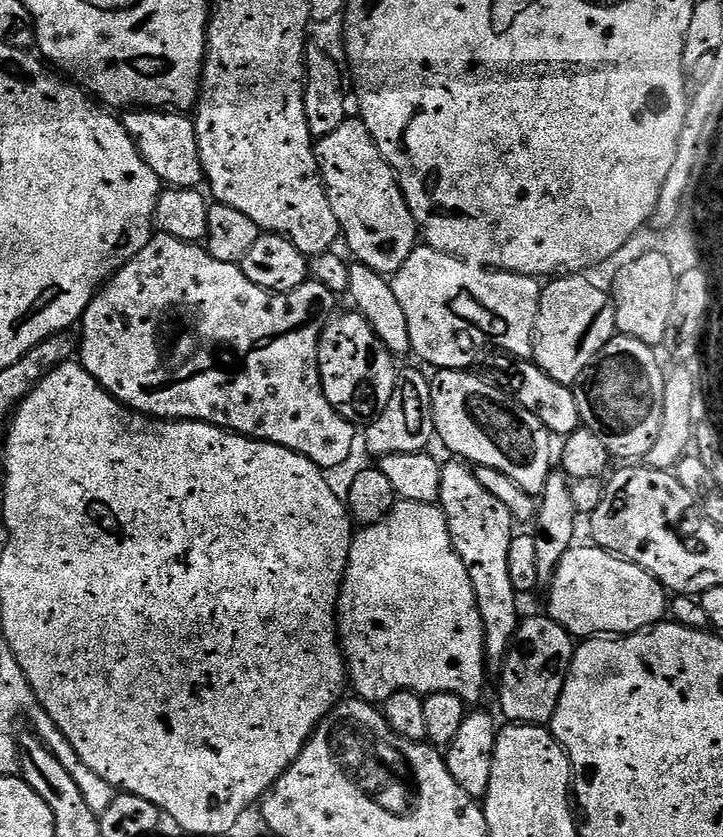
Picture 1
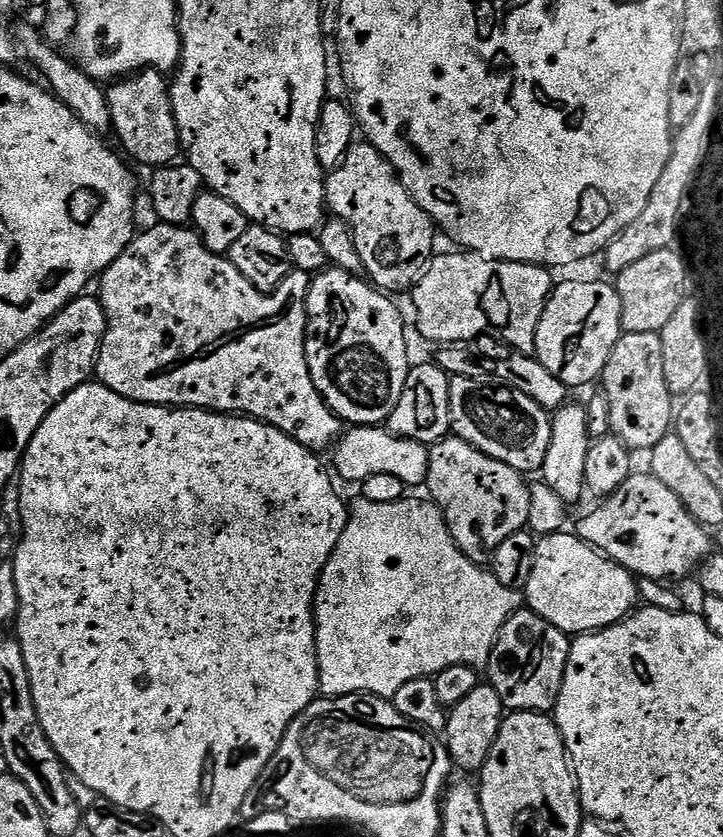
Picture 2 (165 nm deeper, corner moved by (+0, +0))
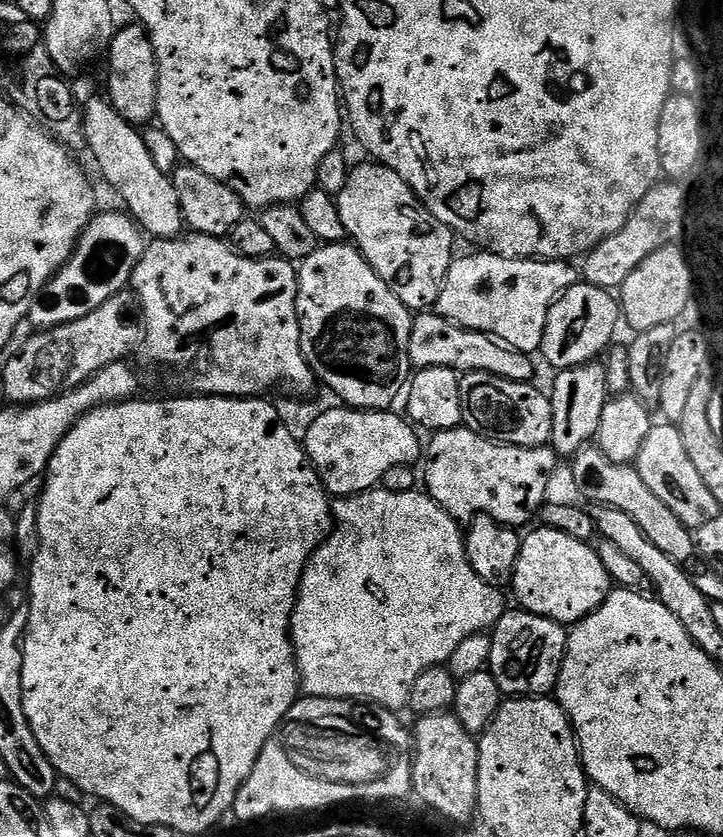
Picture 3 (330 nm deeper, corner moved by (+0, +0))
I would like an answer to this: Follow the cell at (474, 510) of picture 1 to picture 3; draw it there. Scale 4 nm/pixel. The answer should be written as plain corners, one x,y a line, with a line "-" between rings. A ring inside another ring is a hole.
463,426
437,432
431,439
426,444
428,465
424,472
422,468
422,484
427,495
457,522
488,516
499,524
521,526
531,516
533,519
545,503
548,472
554,471
558,463
552,447
516,448
513,444
496,444

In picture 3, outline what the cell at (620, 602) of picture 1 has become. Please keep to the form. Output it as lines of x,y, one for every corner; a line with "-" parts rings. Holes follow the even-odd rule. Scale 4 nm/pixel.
536,526
529,536
521,539
510,588
516,591
516,600
520,603
517,605
523,611
575,626
599,610
614,585
606,574
606,566
602,566
599,551
591,543
570,538
570,534
553,528

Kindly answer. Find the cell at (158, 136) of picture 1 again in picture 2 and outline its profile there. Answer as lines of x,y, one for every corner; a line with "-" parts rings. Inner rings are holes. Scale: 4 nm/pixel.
157,68
133,72
115,81
107,89
107,94
112,119
111,131
116,132
120,139
119,147
125,153
128,151
138,163
145,164
148,170
166,168
181,159
178,122
172,109
170,80
165,73
159,72

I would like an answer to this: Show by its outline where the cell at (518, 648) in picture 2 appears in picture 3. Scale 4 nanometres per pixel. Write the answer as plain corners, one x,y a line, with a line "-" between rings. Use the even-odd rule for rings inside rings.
523,610
505,611
491,629
492,649
487,671
508,698
544,698
560,681
560,668
568,648
569,629
557,620

